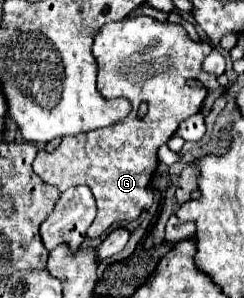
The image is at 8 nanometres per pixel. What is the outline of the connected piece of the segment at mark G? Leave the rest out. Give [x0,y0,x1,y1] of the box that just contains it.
[34,16,218,238]

